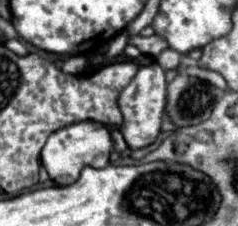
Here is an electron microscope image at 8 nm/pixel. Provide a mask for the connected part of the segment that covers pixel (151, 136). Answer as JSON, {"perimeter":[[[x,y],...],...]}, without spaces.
{"perimeter":[[[153,62],[149,66],[141,66],[137,76],[129,82],[129,86],[121,92],[119,96],[119,108],[123,112],[123,138],[131,150],[147,148],[151,146],[157,136],[161,134],[161,120],[165,112],[165,102],[167,102],[167,80],[165,80],[165,70]]]}

